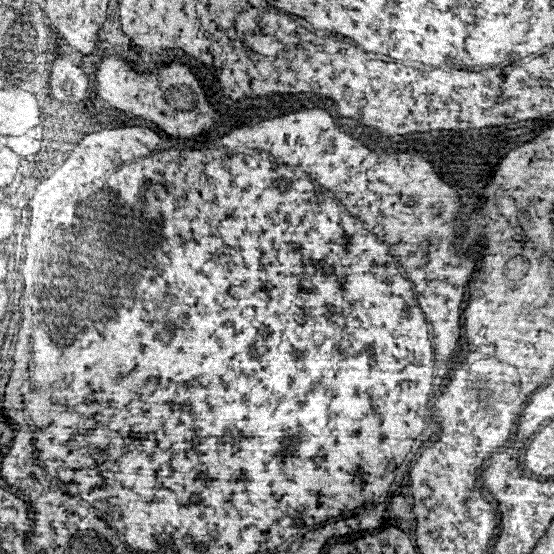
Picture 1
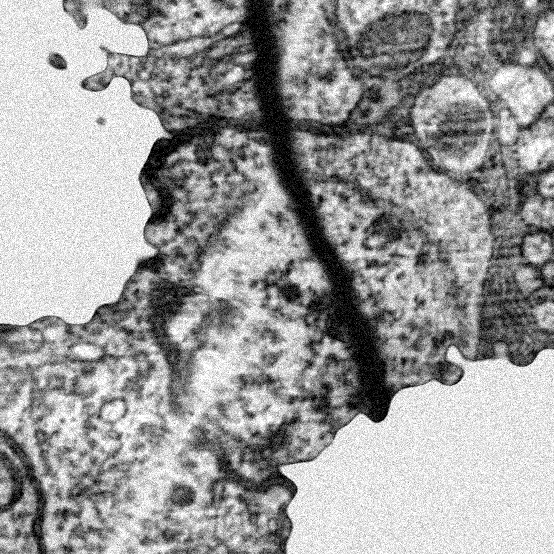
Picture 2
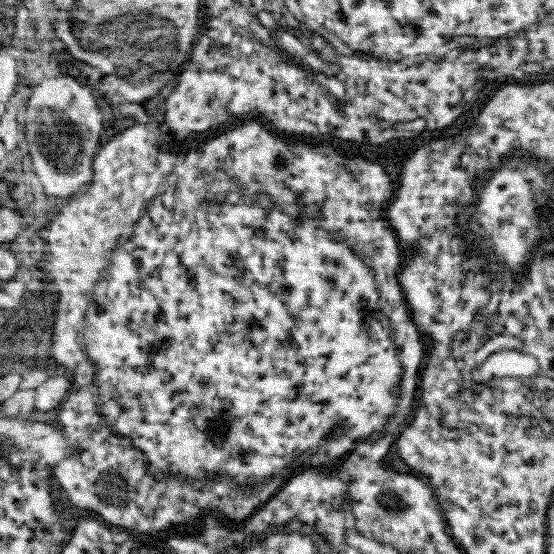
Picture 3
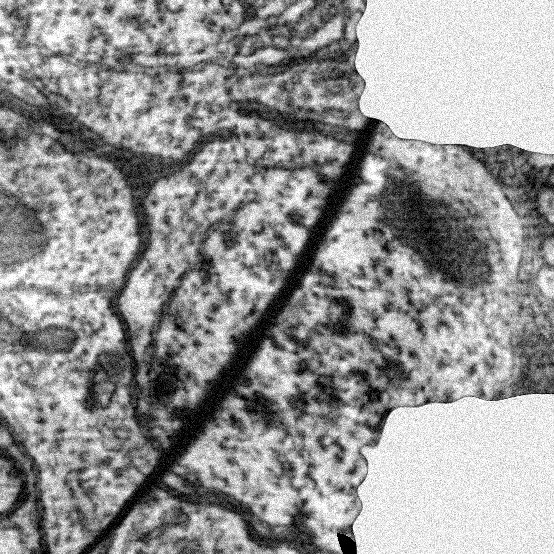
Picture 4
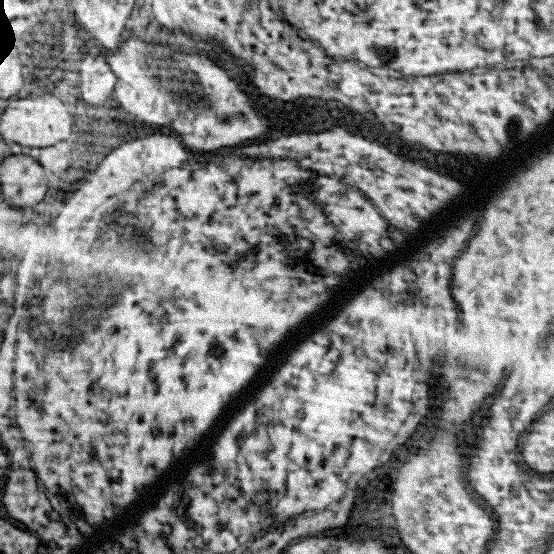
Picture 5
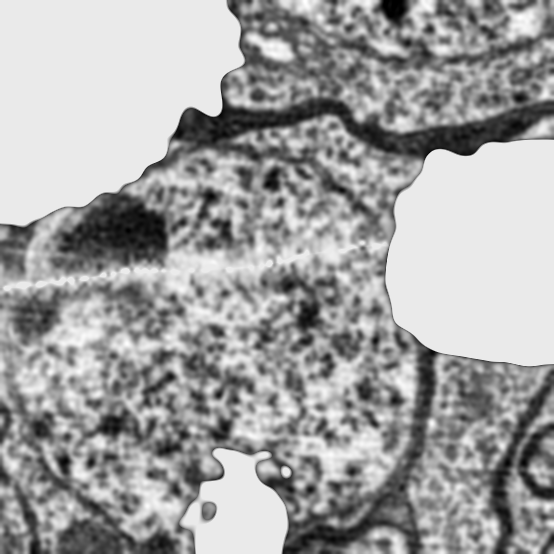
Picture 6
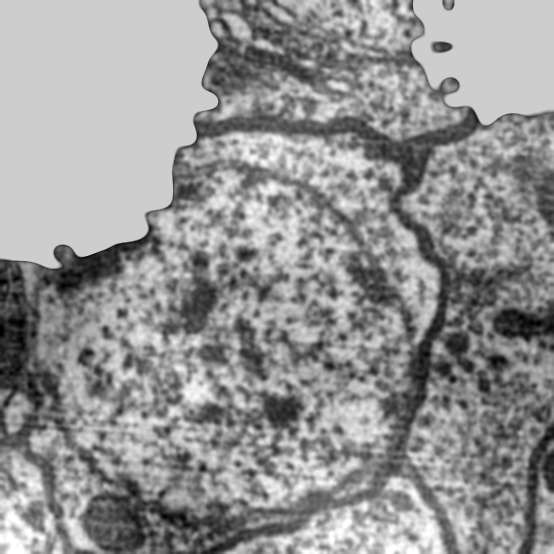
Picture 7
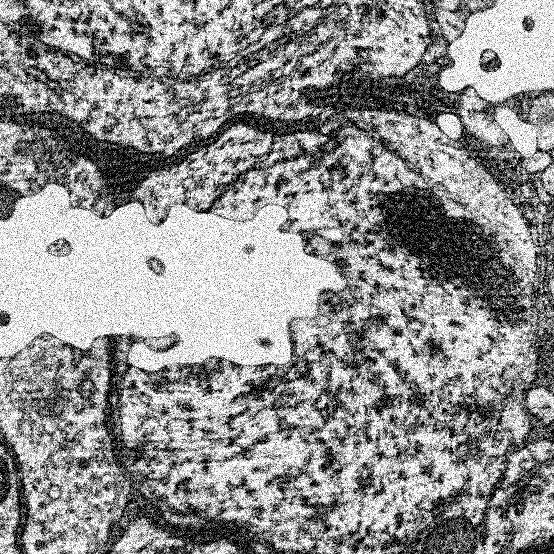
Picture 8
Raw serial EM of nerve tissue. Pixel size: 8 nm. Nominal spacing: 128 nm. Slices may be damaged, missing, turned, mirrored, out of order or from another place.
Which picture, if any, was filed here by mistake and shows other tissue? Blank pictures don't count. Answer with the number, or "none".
none

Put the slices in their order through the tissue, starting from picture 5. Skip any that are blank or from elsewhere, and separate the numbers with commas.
5, 1, 6, 8, 4, 7, 2, 3

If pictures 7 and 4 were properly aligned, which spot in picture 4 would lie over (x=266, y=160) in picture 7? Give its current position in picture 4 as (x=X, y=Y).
(x=301, y=160)

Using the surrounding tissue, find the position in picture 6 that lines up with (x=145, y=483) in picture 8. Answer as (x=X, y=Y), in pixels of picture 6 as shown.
(x=388, y=466)

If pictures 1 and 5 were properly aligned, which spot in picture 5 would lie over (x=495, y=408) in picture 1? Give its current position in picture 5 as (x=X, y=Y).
(x=479, y=394)

